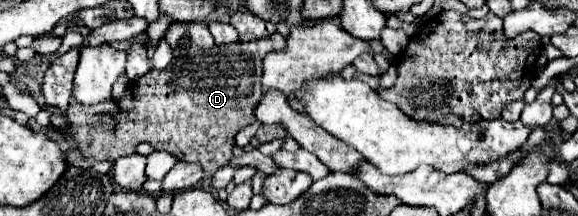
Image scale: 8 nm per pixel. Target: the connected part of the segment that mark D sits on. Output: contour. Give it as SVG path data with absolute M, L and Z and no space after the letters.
M273 33L269 37L249 41L249 43L229 43L215 45L213 49L193 55L193 57L175 57L163 71L149 71L137 81L131 81L127 89L119 97L111 97L97 107L81 107L75 97L71 97L69 107L65 111L67 133L77 143L77 149L69 147L67 163L77 167L91 167L97 161L115 161L123 155L135 151L135 147L143 141L151 143L157 151L167 151L179 161L199 163L203 167L205 177L213 177L217 169L225 167L231 159L231 149L235 145L235 135L239 129L255 123L255 107L261 99L261 69L263 55L269 51L277 51L283 47L285 37Z

